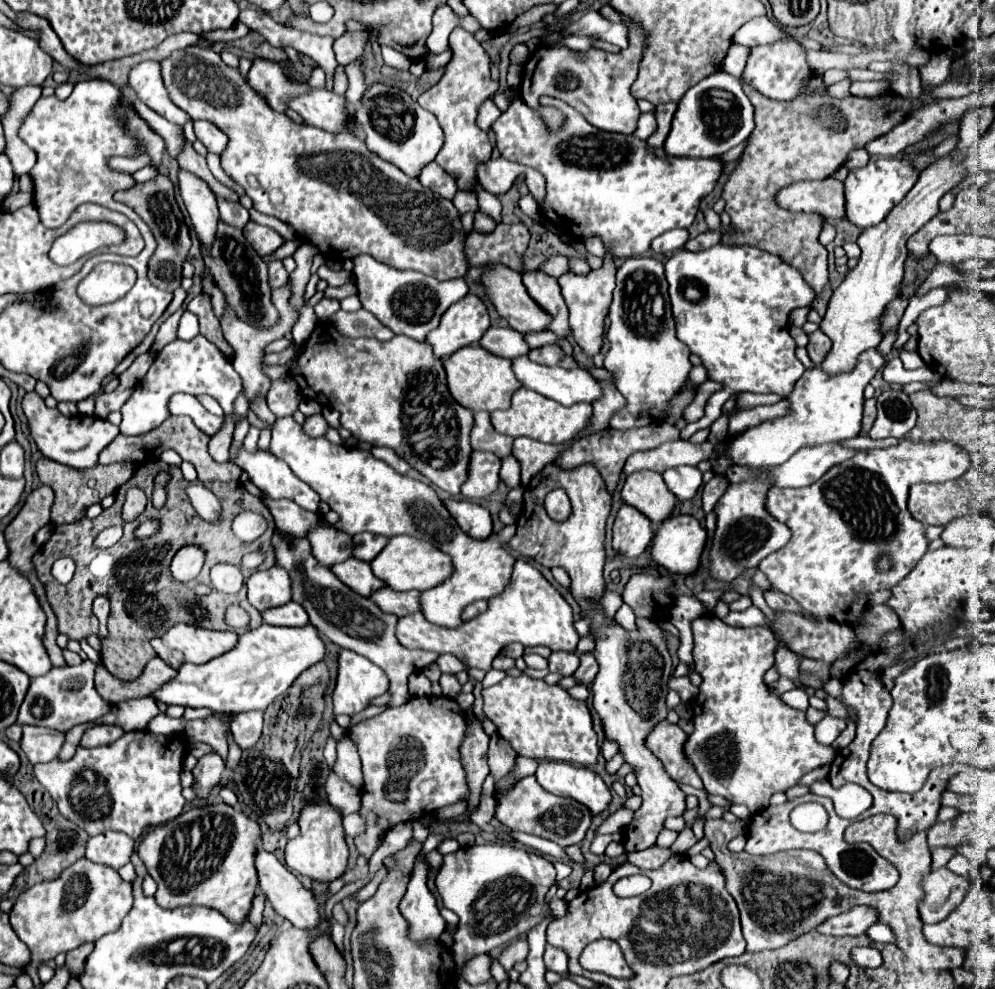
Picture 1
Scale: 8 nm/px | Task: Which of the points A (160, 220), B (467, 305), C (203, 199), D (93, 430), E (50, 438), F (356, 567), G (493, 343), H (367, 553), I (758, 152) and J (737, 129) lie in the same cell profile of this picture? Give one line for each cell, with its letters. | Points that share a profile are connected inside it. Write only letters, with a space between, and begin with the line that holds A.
A
B
C
D E
F
G
H
I
J

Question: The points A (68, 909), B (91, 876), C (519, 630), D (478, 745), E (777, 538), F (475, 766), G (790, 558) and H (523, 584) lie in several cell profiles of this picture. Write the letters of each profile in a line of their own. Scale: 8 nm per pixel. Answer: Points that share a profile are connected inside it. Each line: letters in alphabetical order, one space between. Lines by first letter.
A B
C H
D F
E
G

